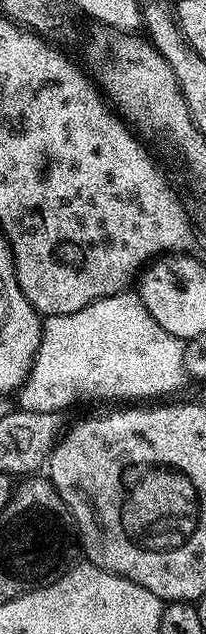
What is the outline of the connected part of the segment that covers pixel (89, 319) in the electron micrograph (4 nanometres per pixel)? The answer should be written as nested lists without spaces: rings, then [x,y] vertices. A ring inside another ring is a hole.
[[[125,292],[99,298],[97,302],[91,302],[90,305],[78,312],[49,314],[43,319],[40,327],[40,343],[38,344],[38,352],[32,361],[32,370],[28,374],[26,381],[20,385],[18,391],[18,397],[20,397],[20,402],[18,402],[19,409],[26,412],[60,414],[80,393],[97,394],[100,398],[124,398],[120,400],[160,400],[163,399],[160,398],[163,394],[176,394],[183,388],[184,382],[189,381],[186,364],[184,363],[184,344],[185,339],[166,332],[166,328],[162,328],[162,324],[158,324],[158,320],[154,320],[154,316],[150,316],[150,312],[146,312],[146,304],[142,304],[139,293],[136,292]]]

